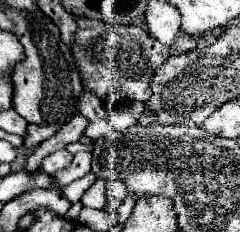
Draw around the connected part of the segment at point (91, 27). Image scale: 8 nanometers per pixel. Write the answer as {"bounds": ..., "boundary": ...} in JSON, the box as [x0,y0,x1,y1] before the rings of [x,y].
{"bounds":[73,17,195,105],"boundary":[[[81,17],[77,19],[77,23],[79,23],[77,47],[73,49],[75,65],[81,71],[83,79],[87,79],[87,85],[101,97],[105,105],[127,103],[127,101],[145,103],[151,93],[149,83],[151,83],[153,73],[169,57],[195,49],[195,41],[191,37],[185,37],[183,33],[175,45],[165,47],[137,25],[109,25],[107,27],[101,21],[85,21]]]}

